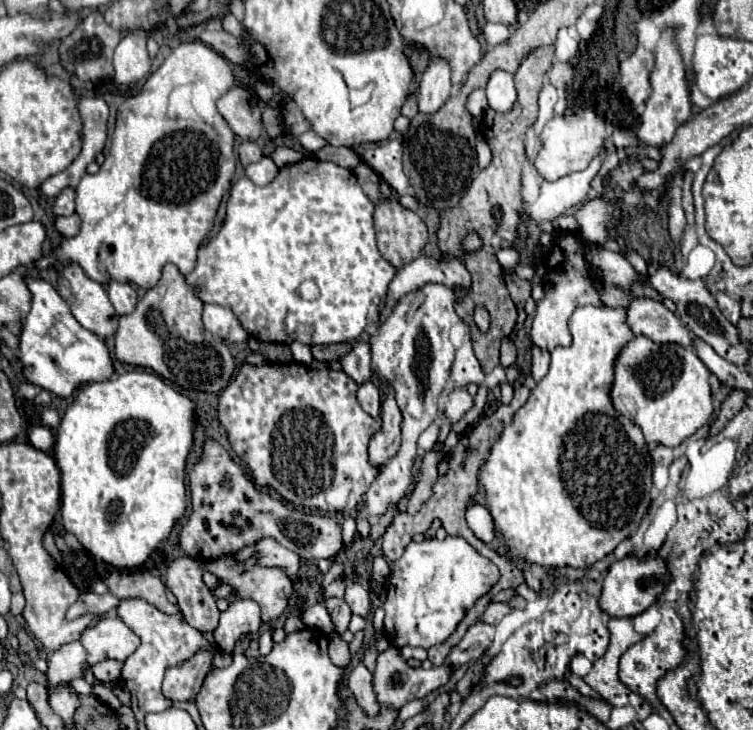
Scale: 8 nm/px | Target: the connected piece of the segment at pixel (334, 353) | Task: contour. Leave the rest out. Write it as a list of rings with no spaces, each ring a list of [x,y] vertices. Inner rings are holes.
[[[329,344],[329,346],[311,346],[313,358],[323,360],[323,362],[333,362],[343,358],[351,350],[351,344]]]

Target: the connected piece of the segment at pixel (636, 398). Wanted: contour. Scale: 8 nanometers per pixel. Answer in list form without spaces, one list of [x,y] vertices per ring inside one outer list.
[[[635,336],[615,362],[615,382],[611,390],[613,406],[641,426],[649,442],[679,446],[697,428],[709,422],[711,406],[711,372],[691,348],[677,344],[657,344],[651,338]]]

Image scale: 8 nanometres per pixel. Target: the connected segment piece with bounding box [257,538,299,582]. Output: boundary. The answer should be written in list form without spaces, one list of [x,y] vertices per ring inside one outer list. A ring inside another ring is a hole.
[[[263,538],[261,542],[257,542],[257,554],[261,556],[261,564],[279,566],[287,572],[287,576],[291,576],[293,582],[297,580],[299,556],[281,546],[275,538]]]

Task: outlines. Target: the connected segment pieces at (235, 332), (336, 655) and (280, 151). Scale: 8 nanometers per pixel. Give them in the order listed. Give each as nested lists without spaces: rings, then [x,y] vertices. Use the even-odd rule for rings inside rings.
[[[205,304],[203,324],[211,334],[215,334],[227,342],[247,342],[249,340],[249,332],[241,326],[237,316],[229,308]]]
[[[333,632],[329,638],[331,638],[331,642],[329,642],[329,656],[331,656],[331,660],[333,660],[337,666],[343,666],[343,668],[349,666],[349,664],[351,664],[349,644],[343,642],[337,632]]]
[[[280,146],[273,152],[273,162],[283,168],[283,166],[289,166],[293,162],[299,162],[304,158],[304,155],[301,152],[295,151],[294,149],[287,146]]]

